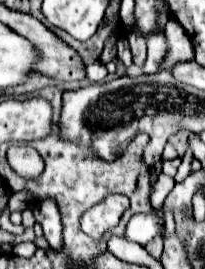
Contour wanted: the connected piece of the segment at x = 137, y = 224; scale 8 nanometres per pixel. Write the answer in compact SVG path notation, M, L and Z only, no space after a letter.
M135 214L125 230L125 238L133 240L137 244L151 242L159 232L163 230L163 224L153 214Z

